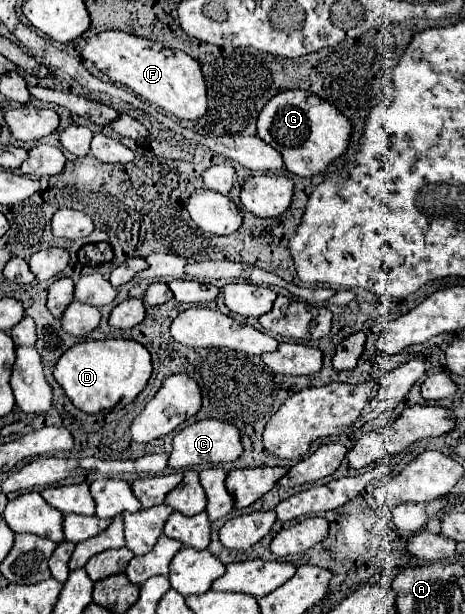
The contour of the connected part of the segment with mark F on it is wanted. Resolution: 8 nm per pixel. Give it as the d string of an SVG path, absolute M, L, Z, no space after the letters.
M103 31L85 39L81 55L83 59L89 59L113 83L129 87L133 93L145 97L177 119L199 119L207 111L207 91L201 67L183 51L167 49L157 41L149 41L133 33Z

